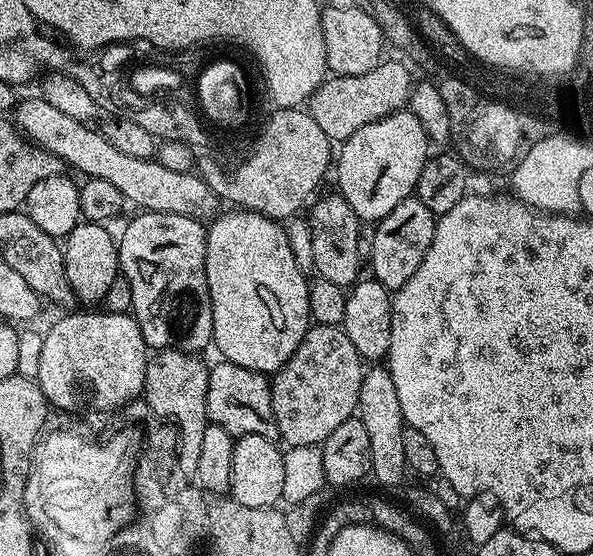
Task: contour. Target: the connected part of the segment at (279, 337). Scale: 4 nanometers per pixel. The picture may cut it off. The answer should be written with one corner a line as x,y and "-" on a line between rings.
228,209
228,212
226,211
217,214
211,220
206,231
208,236
208,244
206,245
206,281
208,282
210,301
212,302
212,343
214,347
220,350
219,358
225,363
242,365
242,369
250,369
251,371
275,373
279,371
282,365
286,365
286,361
290,361
294,349
298,349
298,345
302,345
302,337
308,332
308,328
312,323
310,293
308,292
310,279
309,276
302,273
302,269
298,269
298,261
294,261
294,253
290,253
287,230
277,220
270,219
267,215
259,215
257,211
245,211
243,209

